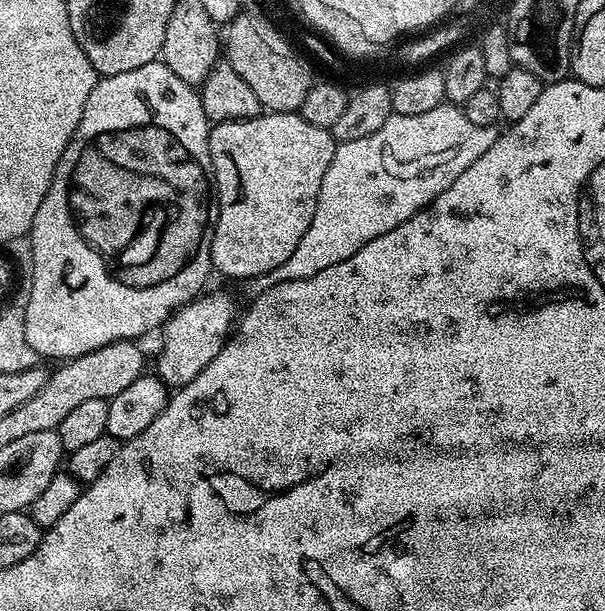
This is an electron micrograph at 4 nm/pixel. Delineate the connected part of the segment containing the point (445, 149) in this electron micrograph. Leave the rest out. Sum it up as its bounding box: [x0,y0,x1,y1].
[246,102,497,294]

